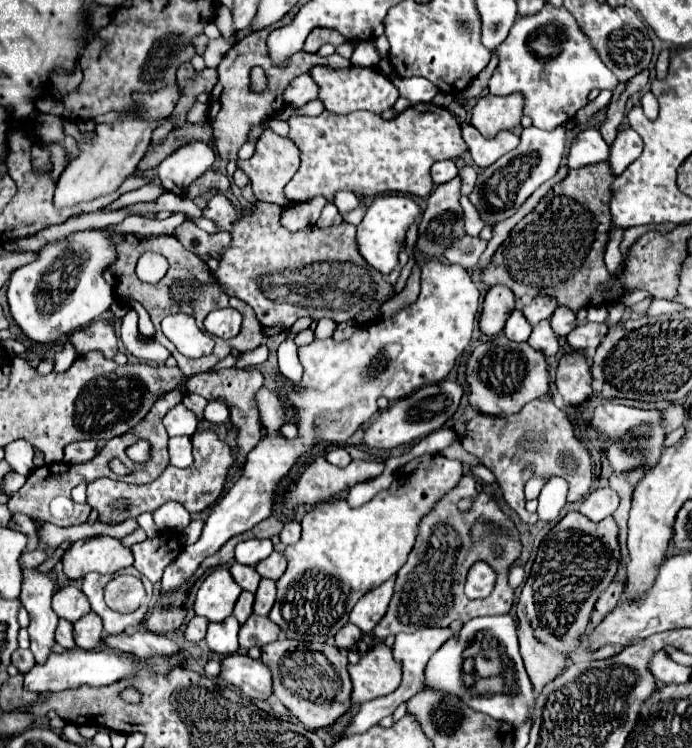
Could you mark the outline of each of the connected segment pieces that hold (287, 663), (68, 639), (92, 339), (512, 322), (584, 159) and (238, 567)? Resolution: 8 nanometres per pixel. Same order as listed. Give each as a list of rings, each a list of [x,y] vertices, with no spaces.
[[[275,640],[261,648],[261,662],[273,674],[273,694],[309,730],[331,726],[351,704],[351,678],[347,674],[347,654],[329,644],[307,644],[299,640]]]
[[[59,620],[57,632],[55,632],[55,642],[59,646],[63,646],[65,650],[73,650],[75,648],[75,640],[73,640],[73,624],[67,620]]]
[[[91,322],[89,326],[75,330],[69,336],[69,342],[73,344],[75,352],[79,356],[91,352],[91,350],[99,350],[105,358],[115,358],[117,350],[119,350],[119,342],[115,338],[115,330],[111,326],[111,322]]]
[[[521,310],[511,312],[511,316],[503,328],[505,336],[511,338],[513,342],[527,342],[527,338],[531,336],[531,330],[533,330],[533,326],[527,322],[527,318]]]
[[[587,128],[577,134],[577,138],[571,142],[567,166],[569,168],[583,168],[597,162],[609,160],[609,146],[595,128]]]
[[[233,562],[231,568],[229,568],[233,580],[247,592],[255,592],[257,590],[257,584],[259,584],[259,574],[253,566],[245,566],[245,564],[239,564],[239,562]]]

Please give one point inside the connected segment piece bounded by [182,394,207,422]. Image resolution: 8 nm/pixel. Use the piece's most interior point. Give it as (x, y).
(194, 402)

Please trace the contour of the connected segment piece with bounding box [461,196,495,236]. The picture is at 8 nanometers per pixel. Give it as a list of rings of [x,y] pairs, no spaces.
[[[467,196],[461,198],[461,206],[463,206],[463,218],[465,218],[465,232],[469,236],[479,236],[479,232],[489,226],[493,228],[495,222],[483,222],[483,218],[479,218],[479,210],[475,210],[475,206],[471,206],[471,200]]]

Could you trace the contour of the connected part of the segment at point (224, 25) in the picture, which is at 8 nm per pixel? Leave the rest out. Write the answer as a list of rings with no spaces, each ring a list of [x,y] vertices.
[[[221,6],[221,8],[217,10],[214,23],[218,29],[223,32],[225,39],[230,40],[233,34],[235,34],[235,30],[231,30],[231,12],[229,12],[225,6]]]

